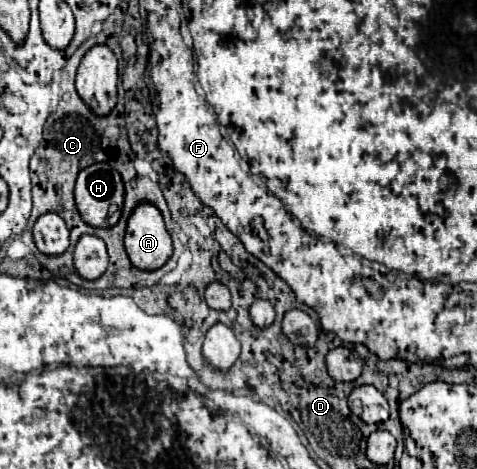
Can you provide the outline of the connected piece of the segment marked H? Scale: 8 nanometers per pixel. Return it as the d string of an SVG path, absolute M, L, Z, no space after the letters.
M105 162L83 168L75 184L75 202L81 218L97 228L115 226L123 208L123 182Z

